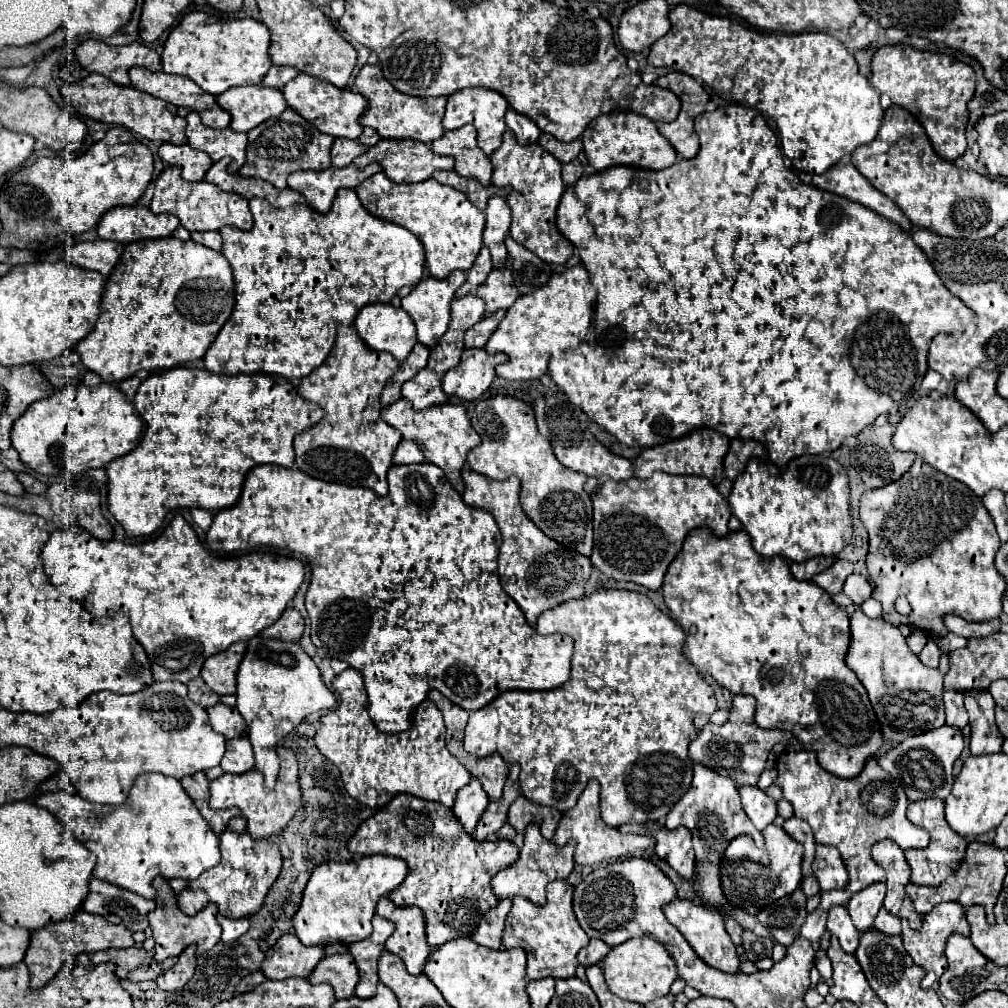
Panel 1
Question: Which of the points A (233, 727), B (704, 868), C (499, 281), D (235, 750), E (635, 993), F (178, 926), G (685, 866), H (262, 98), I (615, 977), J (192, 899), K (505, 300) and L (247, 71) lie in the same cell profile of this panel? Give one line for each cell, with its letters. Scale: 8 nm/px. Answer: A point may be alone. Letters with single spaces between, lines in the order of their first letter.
A
B
C K
D
E I
F
G
H
J
L

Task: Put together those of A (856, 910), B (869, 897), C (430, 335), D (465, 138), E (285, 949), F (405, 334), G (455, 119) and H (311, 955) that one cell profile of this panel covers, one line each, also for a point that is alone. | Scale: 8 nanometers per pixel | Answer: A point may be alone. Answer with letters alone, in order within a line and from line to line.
A B
C
D
E H
F
G

